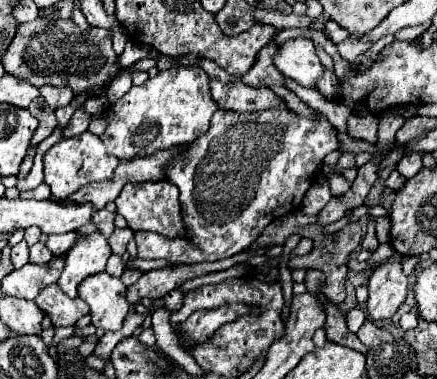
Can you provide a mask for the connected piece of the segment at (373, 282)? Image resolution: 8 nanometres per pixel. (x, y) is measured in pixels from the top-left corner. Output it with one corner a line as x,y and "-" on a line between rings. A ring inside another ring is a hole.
393,262
393,264
383,264
381,268
377,268
373,272
373,276
369,278
369,300
367,300
367,312
373,320
389,320
397,308
401,306
401,302
407,296
407,276
401,270
401,262

